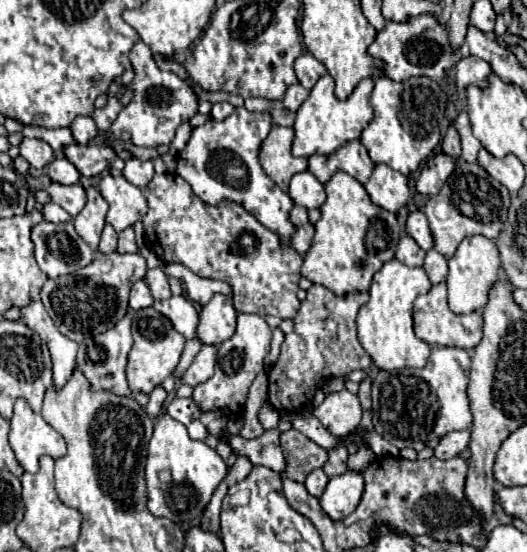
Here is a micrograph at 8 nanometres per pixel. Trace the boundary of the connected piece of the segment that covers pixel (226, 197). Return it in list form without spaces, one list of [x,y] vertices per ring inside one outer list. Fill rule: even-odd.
[[[236,107],[230,117],[224,121],[208,119],[202,127],[192,129],[192,137],[186,147],[178,153],[176,173],[184,177],[194,193],[208,205],[220,205],[220,201],[236,201],[252,213],[266,229],[272,229],[280,237],[280,245],[292,247],[292,233],[296,225],[288,221],[288,213],[294,207],[294,201],[264,173],[258,153],[262,141],[272,131],[272,115],[252,113],[244,107]]]

